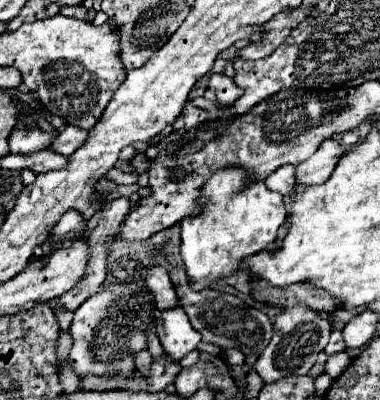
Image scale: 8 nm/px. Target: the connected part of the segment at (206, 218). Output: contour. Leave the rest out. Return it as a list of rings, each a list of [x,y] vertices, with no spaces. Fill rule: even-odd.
[[[224,168],[208,178],[202,190],[204,210],[198,216],[184,218],[180,222],[182,230],[182,260],[186,266],[188,284],[192,288],[204,290],[212,286],[212,280],[232,276],[240,270],[244,258],[266,250],[274,240],[276,232],[286,220],[286,210],[282,196],[270,192],[266,184],[250,182],[248,174],[240,168]],[[232,188],[246,188],[232,192]]]

